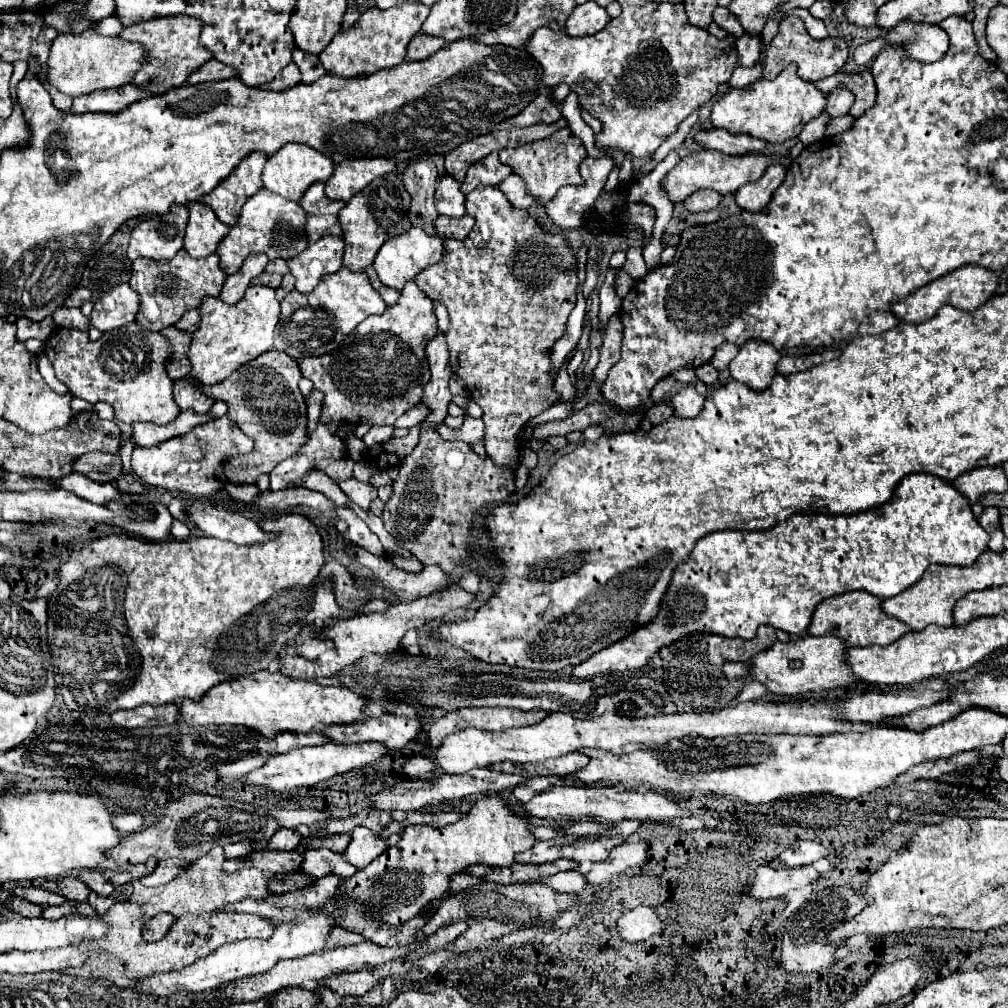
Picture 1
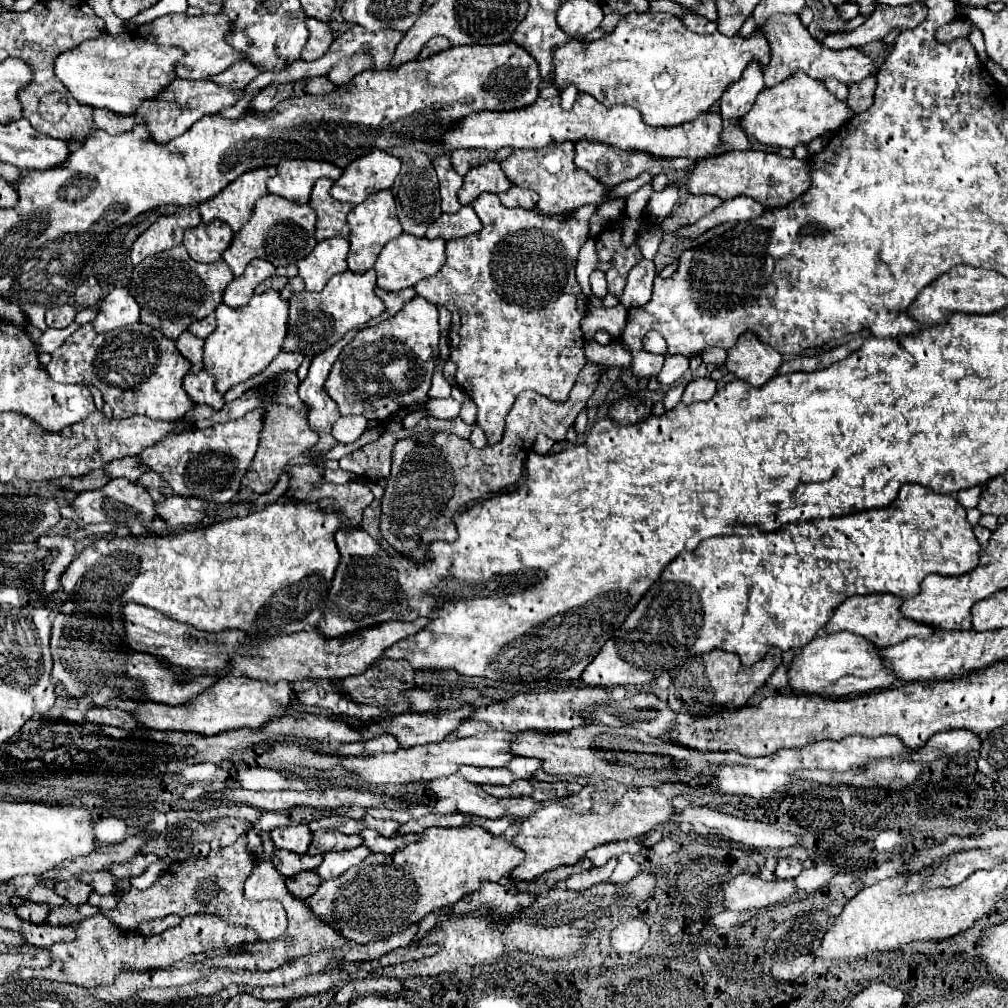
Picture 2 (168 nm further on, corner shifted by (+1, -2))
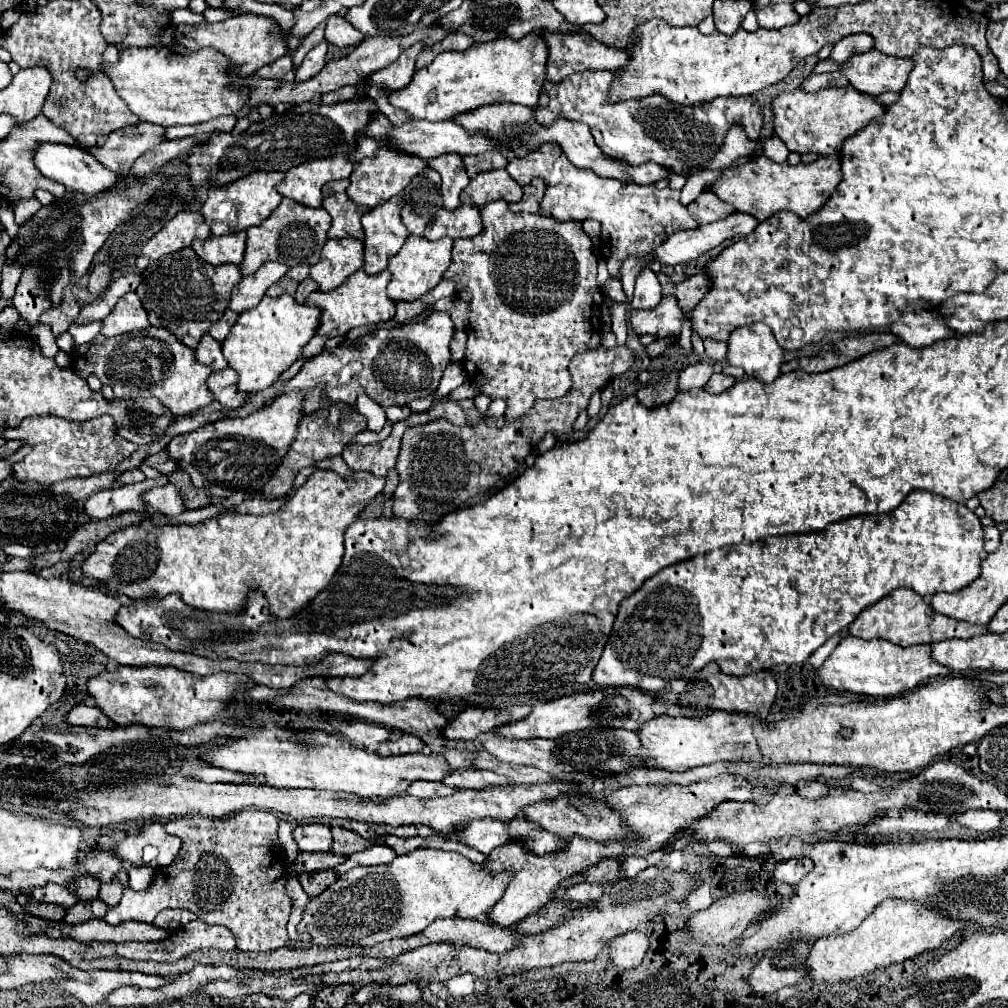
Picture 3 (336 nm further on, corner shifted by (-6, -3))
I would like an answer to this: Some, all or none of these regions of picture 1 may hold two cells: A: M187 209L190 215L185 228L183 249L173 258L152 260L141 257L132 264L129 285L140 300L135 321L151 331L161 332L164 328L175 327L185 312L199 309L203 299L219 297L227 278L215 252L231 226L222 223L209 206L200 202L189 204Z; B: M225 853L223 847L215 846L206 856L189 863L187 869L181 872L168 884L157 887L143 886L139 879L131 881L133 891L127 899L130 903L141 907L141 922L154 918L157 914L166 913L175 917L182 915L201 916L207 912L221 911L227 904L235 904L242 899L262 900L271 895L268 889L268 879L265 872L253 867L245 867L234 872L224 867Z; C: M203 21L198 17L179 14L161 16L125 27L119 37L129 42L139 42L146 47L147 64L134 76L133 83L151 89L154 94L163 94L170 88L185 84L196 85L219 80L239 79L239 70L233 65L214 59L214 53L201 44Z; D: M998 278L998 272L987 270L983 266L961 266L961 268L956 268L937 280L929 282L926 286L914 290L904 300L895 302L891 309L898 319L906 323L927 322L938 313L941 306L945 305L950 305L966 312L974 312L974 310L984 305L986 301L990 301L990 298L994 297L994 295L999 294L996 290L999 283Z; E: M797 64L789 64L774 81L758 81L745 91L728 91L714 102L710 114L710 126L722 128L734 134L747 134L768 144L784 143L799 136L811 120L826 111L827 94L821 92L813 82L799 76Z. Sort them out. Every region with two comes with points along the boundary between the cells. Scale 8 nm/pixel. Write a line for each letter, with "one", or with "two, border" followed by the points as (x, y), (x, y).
A: two, border (183, 249), (193, 257), (203, 257), (214, 253)
B: one
C: two, border (213, 59), (210, 59), (194, 71), (188, 77), (186, 83)
D: one
E: one

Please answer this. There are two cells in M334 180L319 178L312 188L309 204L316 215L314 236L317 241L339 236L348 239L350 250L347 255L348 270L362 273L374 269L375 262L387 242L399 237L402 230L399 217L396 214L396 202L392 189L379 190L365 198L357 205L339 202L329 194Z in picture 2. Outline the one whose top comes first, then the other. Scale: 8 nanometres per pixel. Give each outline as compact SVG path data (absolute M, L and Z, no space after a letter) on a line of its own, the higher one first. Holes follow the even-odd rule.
M319 178L312 188L309 204L316 215L314 236L317 241L339 236L350 238L350 229L346 217L354 207L348 202L339 202L329 194L334 180Z
M392 189L379 190L365 198L348 213L346 220L350 229L350 250L347 255L348 270L362 273L374 269L375 262L387 242L399 237L402 230L399 217L396 214L396 202Z

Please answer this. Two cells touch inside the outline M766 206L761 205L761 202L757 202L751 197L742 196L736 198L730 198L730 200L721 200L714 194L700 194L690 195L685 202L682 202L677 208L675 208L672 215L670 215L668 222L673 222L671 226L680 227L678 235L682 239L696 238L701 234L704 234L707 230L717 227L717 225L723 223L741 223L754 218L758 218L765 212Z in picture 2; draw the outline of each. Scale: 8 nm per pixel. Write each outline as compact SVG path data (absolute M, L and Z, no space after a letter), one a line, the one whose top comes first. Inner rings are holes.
M714 194L690 195L685 202L675 208L668 222L673 222L671 226L680 228L694 224L706 214L711 214L721 204L723 200Z
M741 195L741 197L730 198L730 200L723 201L723 204L713 210L711 214L706 214L699 219L698 222L682 227L678 231L678 235L682 239L695 239L707 230L726 222L734 224L754 220L754 218L761 216L765 210L766 206L751 197Z

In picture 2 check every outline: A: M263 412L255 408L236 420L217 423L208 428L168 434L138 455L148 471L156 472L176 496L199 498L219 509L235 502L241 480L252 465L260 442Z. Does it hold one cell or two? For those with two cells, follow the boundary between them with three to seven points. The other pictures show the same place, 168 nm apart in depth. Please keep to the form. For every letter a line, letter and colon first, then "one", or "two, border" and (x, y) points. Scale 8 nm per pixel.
A: one

